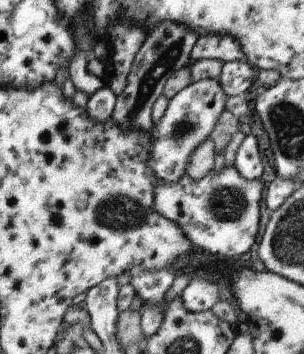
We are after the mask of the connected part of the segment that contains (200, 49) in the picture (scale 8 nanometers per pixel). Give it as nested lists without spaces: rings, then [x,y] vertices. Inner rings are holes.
[[[200,35],[191,51],[191,59],[200,61],[203,59],[218,59],[222,62],[248,61],[242,53],[240,41],[236,41],[230,35]]]

